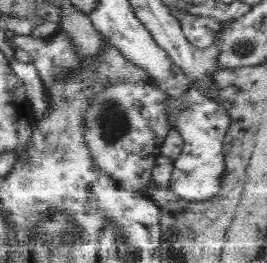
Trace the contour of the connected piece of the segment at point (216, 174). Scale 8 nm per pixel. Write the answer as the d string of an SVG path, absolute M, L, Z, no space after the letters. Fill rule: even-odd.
M192 87L189 101L190 112L183 116L177 130L184 145L181 154L174 160L170 189L185 200L207 201L219 193L223 186L226 171L223 147L232 118L219 102L203 99Z

